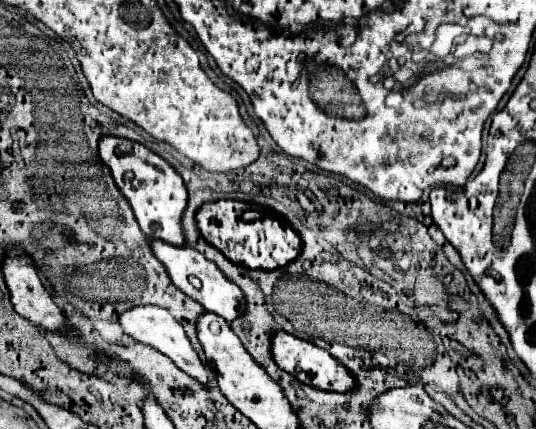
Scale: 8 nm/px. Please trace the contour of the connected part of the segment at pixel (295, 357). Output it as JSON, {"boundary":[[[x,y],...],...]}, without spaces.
{"boundary":[[[279,331],[275,335],[271,345],[273,345],[273,355],[275,355],[275,361],[279,363],[279,367],[283,367],[293,377],[297,377],[301,383],[323,389],[323,391],[335,391],[335,393],[347,393],[347,391],[355,389],[355,377],[351,375],[351,371],[345,365],[341,365],[335,357],[331,357],[325,349],[321,349],[309,341],[297,339],[289,333],[283,333],[283,331]]]}

